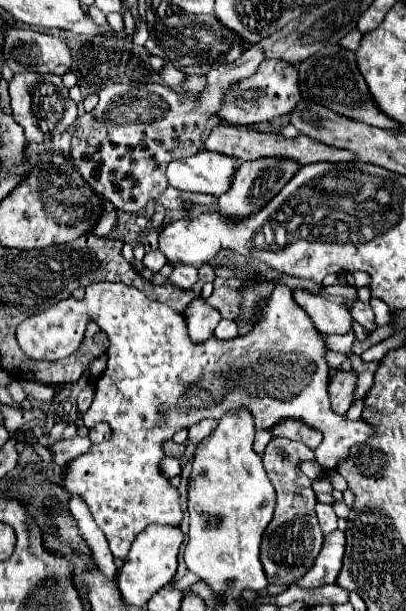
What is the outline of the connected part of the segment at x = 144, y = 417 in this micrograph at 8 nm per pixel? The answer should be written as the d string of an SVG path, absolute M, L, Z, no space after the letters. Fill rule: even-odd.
M95 282L95 284L89 284L89 286L85 288L85 296L82 300L77 300L71 296L57 302L55 306L51 306L47 310L36 313L35 316L23 320L23 322L17 326L17 344L19 344L21 350L23 350L29 358L33 358L33 360L61 360L61 358L71 356L71 354L81 346L83 334L85 334L85 328L87 328L87 322L91 322L91 320L99 324L99 328L109 336L111 348L107 350L107 358L109 358L109 360L107 360L107 368L105 368L105 372L103 372L103 374L97 378L97 382L95 382L95 398L93 398L93 402L91 402L91 406L89 406L89 410L83 414L82 420L89 420L83 421L84 426L89 429L97 423L107 422L107 424L111 426L111 440L107 440L107 442L103 442L103 444L95 444L95 446L91 448L91 452L85 452L83 456L77 456L75 460L71 460L71 462L67 464L67 470L65 470L65 478L63 478L63 486L61 486L61 488L63 488L69 496L79 496L79 498L89 506L89 512L91 512L93 520L97 522L97 526L103 530L114 557L125 558L130 550L131 542L133 542L135 536L137 536L145 526L149 526L149 524L173 524L173 526L177 526L177 524L181 522L181 518L183 518L183 512L181 512L181 508L179 508L179 492L177 492L177 488L173 488L173 486L169 484L169 480L163 476L163 472L161 472L161 468L159 468L159 462L161 462L161 458L165 456L165 454L163 454L163 442L171 440L173 434L175 434L177 430L189 428L191 424L197 424L197 422L203 420L203 418L217 418L217 420L219 420L225 412L235 410L235 408L247 408L247 410L253 414L253 418L255 418L255 430L271 430L271 428L273 428L275 424L279 424L281 420L295 418L295 420L301 420L301 422L305 422L307 426L317 428L317 430L323 432L323 441L314 450L315 459L323 468L337 468L339 460L349 456L351 446L365 442L365 440L371 436L371 432L373 432L373 428L371 428L369 424L365 424L363 420L353 420L353 422L349 422L349 420L345 420L345 416L339 416L339 414L335 414L335 412L331 410L329 394L327 394L329 366L327 366L327 362L325 362L325 358L323 358L325 352L327 352L327 346L325 346L323 338L321 338L321 332L311 324L311 320L309 320L309 316L303 312L303 308L299 308L299 306L295 304L295 300L293 300L293 296L291 296L291 290L289 290L287 286L275 286L275 288L273 288L271 298L269 298L267 306L263 308L261 320L255 324L255 328L253 328L251 332L247 332L247 334L243 334L243 336L237 336L237 338L233 338L233 340L217 340L217 338L211 338L211 340L205 340L203 344L195 344L195 342L189 338L187 320L185 320L185 316L183 316L181 312L175 312L175 310L169 308L167 304L149 300L149 298L147 298L141 290L137 290L135 286L127 286L127 284L121 284L121 282L119 282L119 284L117 284L117 282L99 282L99 284Z

